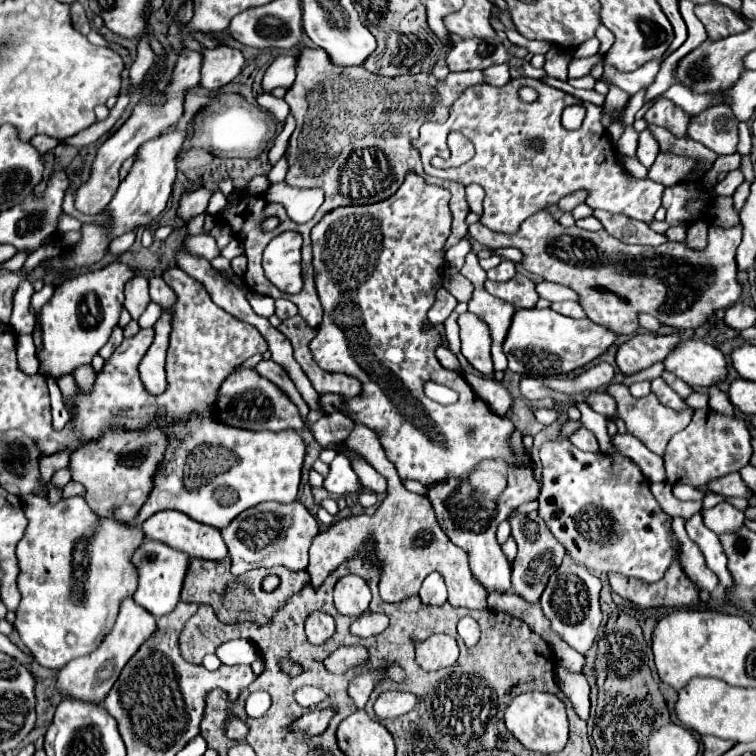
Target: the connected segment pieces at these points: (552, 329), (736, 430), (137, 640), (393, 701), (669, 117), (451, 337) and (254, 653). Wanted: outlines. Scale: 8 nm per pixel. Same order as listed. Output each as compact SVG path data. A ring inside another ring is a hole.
M521 309L515 313L515 321L503 343L503 351L509 359L509 369L519 375L557 375L575 371L599 355L603 355L615 341L617 333L591 319L571 319L555 313L553 309Z
M711 407L695 409L691 423L675 433L665 451L665 469L667 483L689 483L693 487L705 485L715 477L723 477L725 473L739 471L751 459L751 433L745 429L743 417L729 417L713 411Z
M125 597L121 601L117 621L115 621L113 629L107 633L107 637L103 639L103 643L95 651L91 651L89 655L73 659L71 663L67 663L59 671L59 675L57 675L57 691L61 695L67 695L67 697L101 703L105 699L105 695L109 693L109 689L113 687L113 683L117 681L117 677L119 677L121 669L125 667L125 663L137 653L137 649L155 631L157 631L157 619L147 609L143 609L141 605L137 605L133 601L133 597Z
M385 691L375 701L375 713L379 719L395 719L409 713L417 703L417 695L407 691Z
M657 101L653 107L649 107L649 111L645 113L645 121L655 123L659 127L669 129L675 137L685 137L685 129L687 129L687 113L683 113L683 109L679 109L675 103L671 101Z
M453 311L449 315L449 319L445 321L445 335L447 335L447 341L449 341L449 349L453 353L459 353L459 325L457 325L457 319L459 319L459 313Z
M235 639L235 641L227 641L217 649L217 657L221 659L221 663L225 665L241 665L241 663L253 663L255 659L259 659L259 651L255 645L251 645L245 639Z

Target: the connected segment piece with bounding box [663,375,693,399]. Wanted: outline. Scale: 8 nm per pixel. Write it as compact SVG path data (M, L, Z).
M663 375L663 379L665 379L665 381L667 381L667 383L669 383L669 385L671 385L671 387L673 387L673 389L675 389L681 397L683 397L683 399L685 399L687 395L691 395L691 393L693 393L693 391L689 389L689 385L687 385L685 381L681 381L679 377L673 377L673 375Z

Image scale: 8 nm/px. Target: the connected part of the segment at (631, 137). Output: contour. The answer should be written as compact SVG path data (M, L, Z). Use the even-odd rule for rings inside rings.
M627 127L621 135L621 139L617 141L617 149L621 155L635 155L635 149L637 149L637 133L633 131L633 127Z

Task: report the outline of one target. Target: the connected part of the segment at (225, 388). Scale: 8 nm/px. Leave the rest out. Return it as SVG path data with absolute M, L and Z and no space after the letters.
M243 369L233 371L219 387L217 399L215 399L215 417L231 427L239 429L251 429L251 431L285 431L303 429L303 419L299 415L297 405L271 381L265 377L259 377L255 369Z

